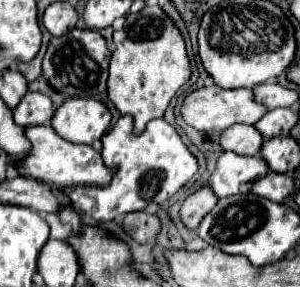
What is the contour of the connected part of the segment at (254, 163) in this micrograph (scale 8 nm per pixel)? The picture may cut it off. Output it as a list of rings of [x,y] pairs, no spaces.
[[[223,152],[217,168],[213,170],[209,184],[219,198],[243,194],[251,190],[251,184],[269,172],[267,162],[261,156],[241,156],[235,152]]]

